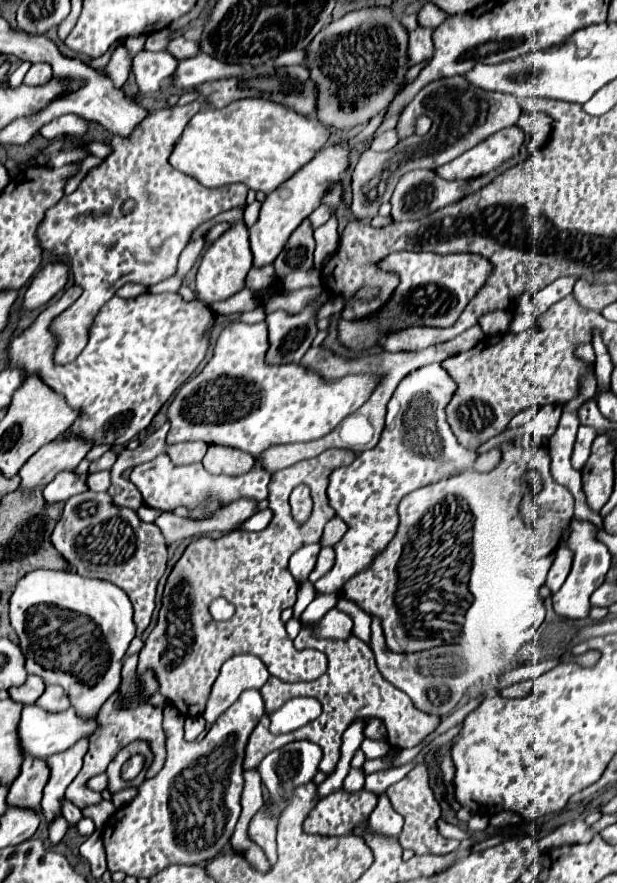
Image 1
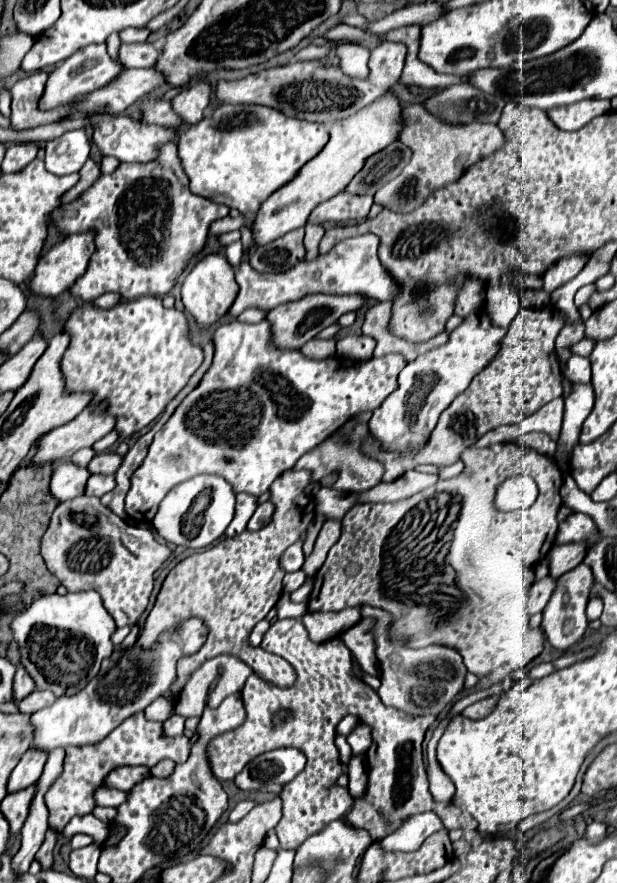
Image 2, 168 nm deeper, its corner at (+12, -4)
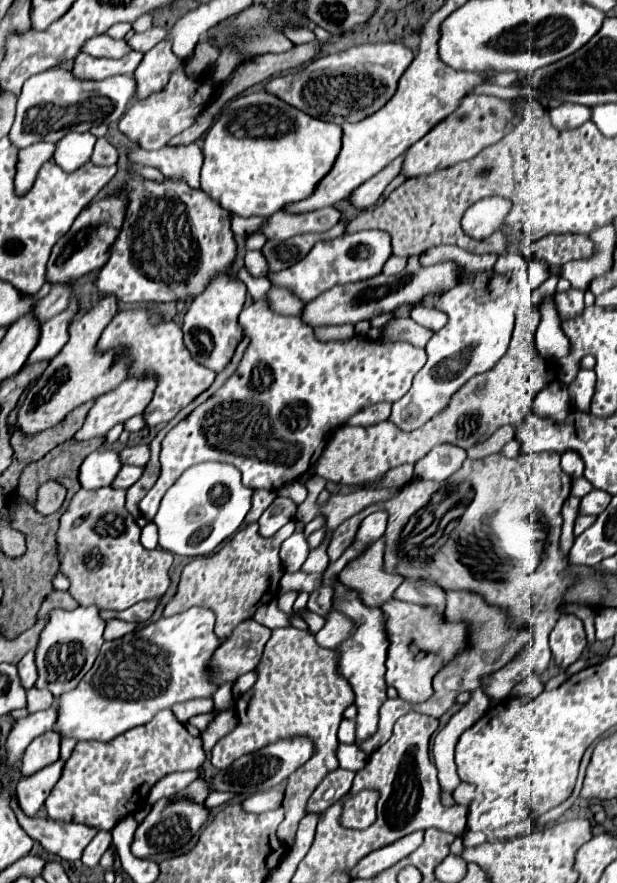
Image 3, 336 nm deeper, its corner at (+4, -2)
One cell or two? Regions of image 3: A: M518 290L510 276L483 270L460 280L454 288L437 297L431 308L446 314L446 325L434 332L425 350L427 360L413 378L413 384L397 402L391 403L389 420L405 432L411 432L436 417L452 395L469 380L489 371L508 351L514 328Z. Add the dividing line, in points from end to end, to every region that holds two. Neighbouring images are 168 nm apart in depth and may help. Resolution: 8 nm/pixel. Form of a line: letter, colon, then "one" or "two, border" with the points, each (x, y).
A: one

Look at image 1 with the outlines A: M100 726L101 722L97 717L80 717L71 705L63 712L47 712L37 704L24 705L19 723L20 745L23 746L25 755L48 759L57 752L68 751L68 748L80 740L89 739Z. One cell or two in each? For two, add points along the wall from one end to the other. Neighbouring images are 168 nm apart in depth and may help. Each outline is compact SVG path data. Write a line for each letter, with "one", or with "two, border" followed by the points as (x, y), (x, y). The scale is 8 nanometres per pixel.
A: one

